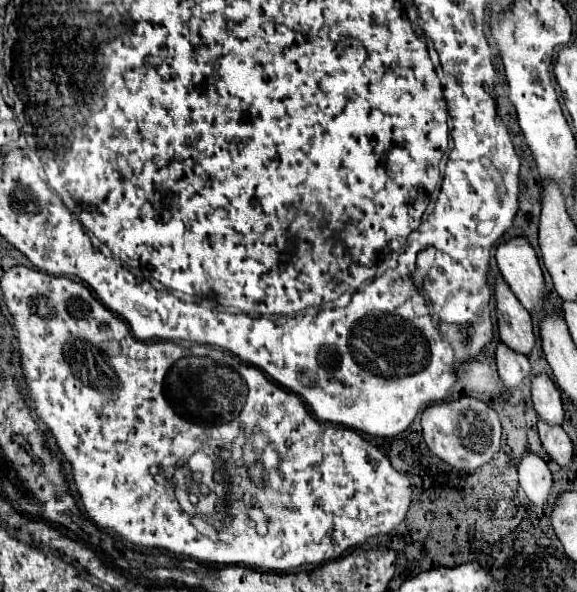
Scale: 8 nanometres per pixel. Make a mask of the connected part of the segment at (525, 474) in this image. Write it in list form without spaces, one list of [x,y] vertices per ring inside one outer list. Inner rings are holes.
[[[528,452],[522,456],[518,464],[518,474],[520,474],[520,486],[524,488],[530,502],[538,508],[546,508],[554,498],[552,474],[546,462],[540,456]]]

